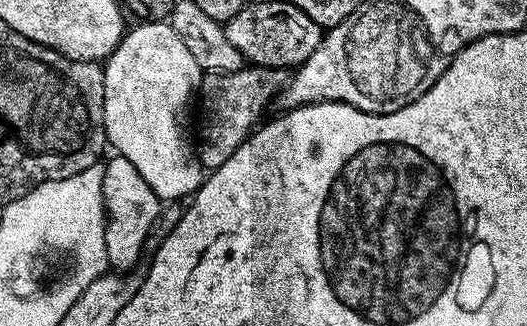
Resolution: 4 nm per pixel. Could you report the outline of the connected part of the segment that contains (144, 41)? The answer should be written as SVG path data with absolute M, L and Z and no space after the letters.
M168 21L137 23L113 49L103 64L103 69L104 138L107 146L115 154L126 157L126 161L130 161L130 165L134 165L134 169L142 173L142 181L146 181L146 185L150 185L150 189L154 189L154 193L162 201L187 200L195 196L197 189L204 184L206 171L200 165L193 144L191 147L184 136L184 106L200 86L202 68L198 61L194 61L190 49L182 45L182 37L174 33L171 22Z

